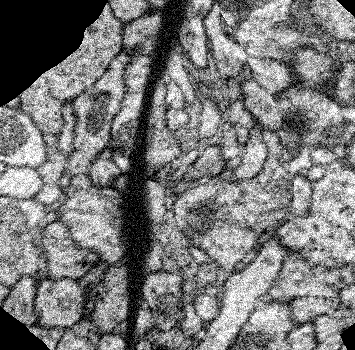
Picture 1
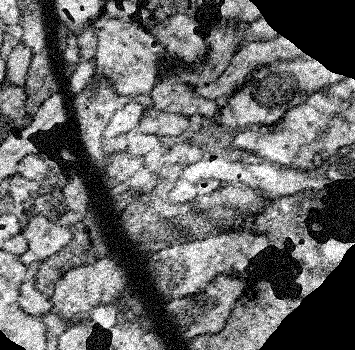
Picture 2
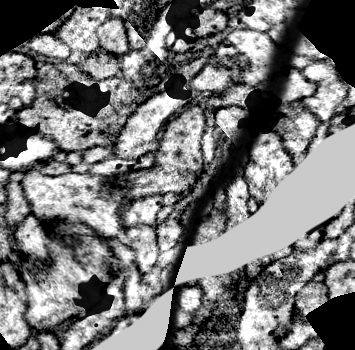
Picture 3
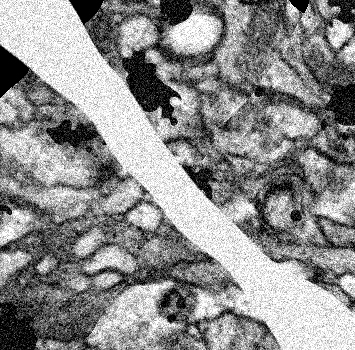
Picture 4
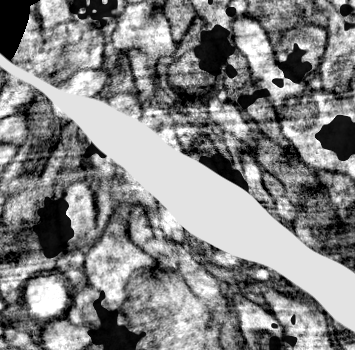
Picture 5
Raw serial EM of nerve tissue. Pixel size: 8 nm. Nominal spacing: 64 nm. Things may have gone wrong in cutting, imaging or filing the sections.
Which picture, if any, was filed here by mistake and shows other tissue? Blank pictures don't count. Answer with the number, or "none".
none

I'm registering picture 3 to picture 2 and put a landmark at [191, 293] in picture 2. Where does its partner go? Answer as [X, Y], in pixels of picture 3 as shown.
[286, 316]

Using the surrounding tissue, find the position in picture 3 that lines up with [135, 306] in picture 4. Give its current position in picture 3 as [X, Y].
[260, 326]

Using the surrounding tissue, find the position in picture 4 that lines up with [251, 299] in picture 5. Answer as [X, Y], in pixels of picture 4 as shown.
[26, 236]

